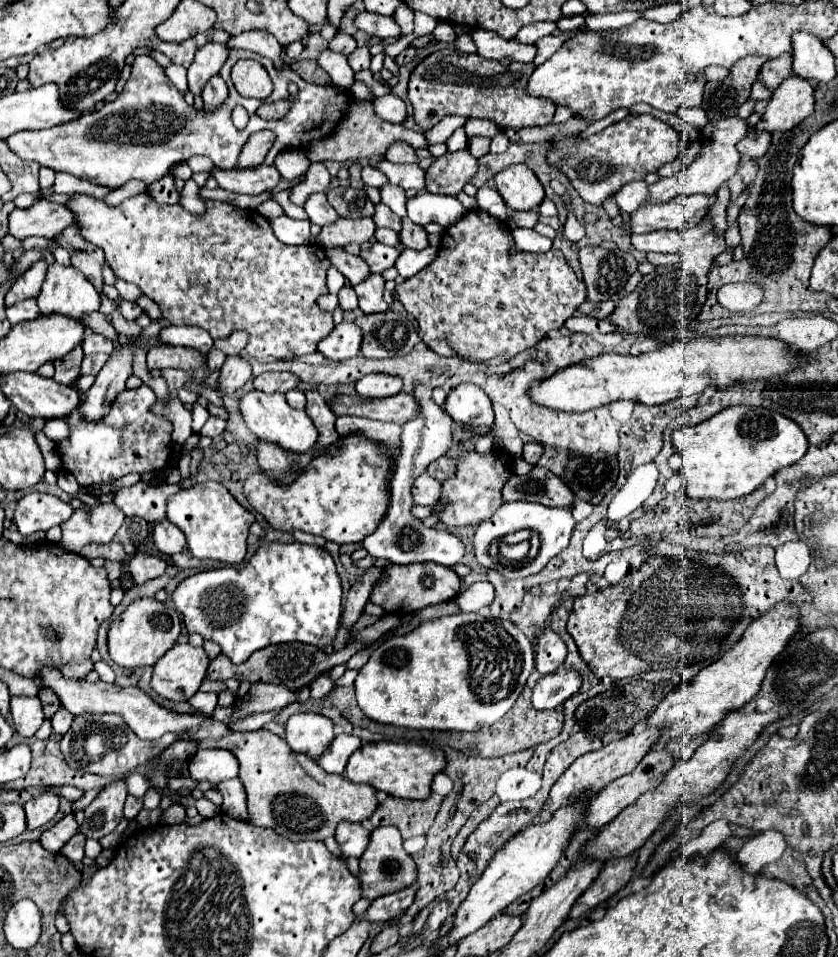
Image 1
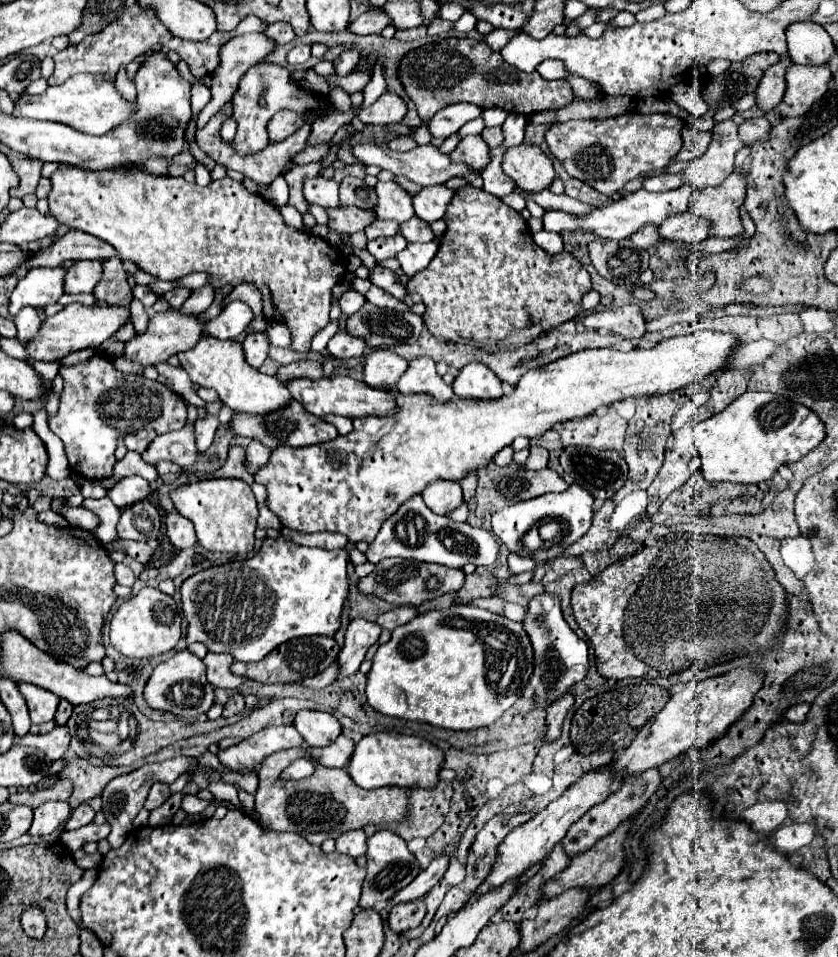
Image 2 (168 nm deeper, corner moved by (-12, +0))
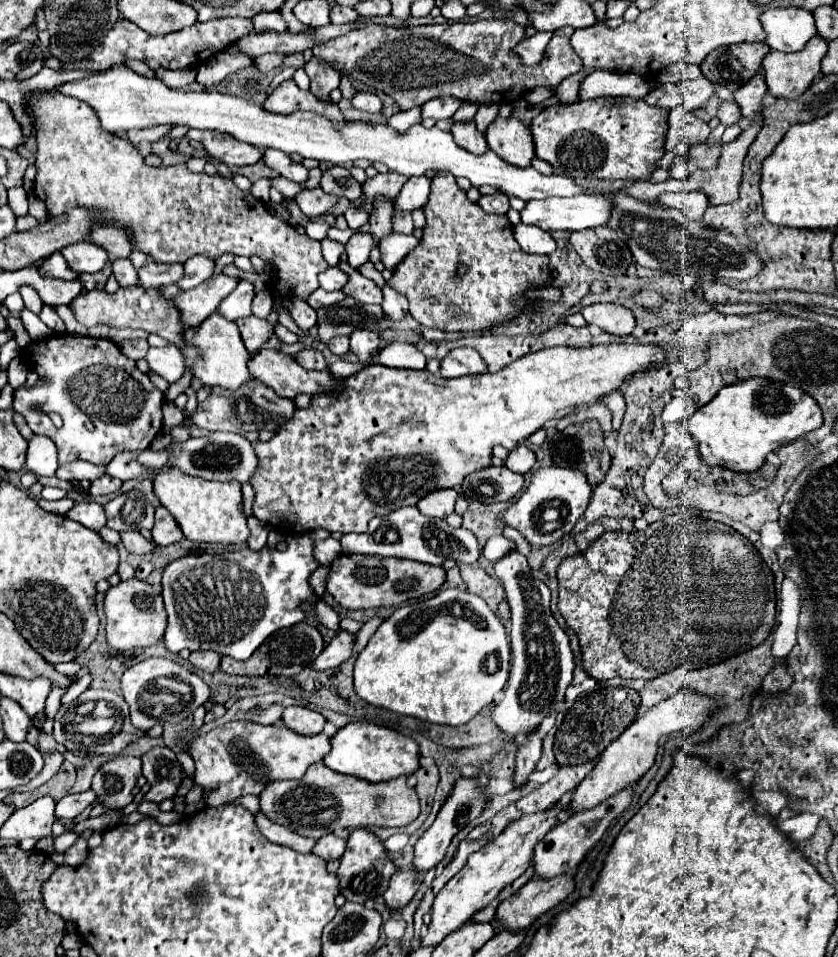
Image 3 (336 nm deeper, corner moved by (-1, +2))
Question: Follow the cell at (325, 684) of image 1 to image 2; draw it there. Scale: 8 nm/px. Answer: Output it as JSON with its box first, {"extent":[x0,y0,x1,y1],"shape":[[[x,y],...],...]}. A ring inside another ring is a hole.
{"extent":[338,619,382,679],"shape":[[[352,619],[348,623],[346,641],[344,641],[344,647],[338,655],[338,663],[340,663],[340,677],[338,679],[344,679],[344,677],[358,671],[368,647],[378,641],[380,633],[382,633],[380,625],[366,621],[366,619]]]}

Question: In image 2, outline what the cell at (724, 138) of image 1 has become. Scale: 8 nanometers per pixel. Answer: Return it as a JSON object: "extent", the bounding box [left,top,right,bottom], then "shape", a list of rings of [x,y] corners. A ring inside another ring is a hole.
{"extent":[682,119,744,189],"shape":[[[726,119],[712,129],[714,137],[708,149],[690,161],[690,167],[682,171],[688,183],[694,189],[702,189],[706,185],[718,185],[726,175],[730,175],[734,167],[734,155],[744,143],[738,139],[738,125],[732,119]]]}

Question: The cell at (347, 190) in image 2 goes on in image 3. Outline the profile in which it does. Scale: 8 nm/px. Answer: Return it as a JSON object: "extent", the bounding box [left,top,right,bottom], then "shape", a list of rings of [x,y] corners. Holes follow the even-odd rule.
{"extent":[321,167,361,201],"shape":[[[331,167],[327,171],[323,171],[323,179],[321,179],[321,189],[329,195],[335,197],[347,197],[351,201],[361,197],[361,183],[357,183],[349,169],[345,167]]]}

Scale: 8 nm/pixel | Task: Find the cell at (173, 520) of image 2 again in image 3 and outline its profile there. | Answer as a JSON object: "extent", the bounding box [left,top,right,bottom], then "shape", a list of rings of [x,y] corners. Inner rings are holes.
{"extent":[151,507,183,545],"shape":[[[165,507],[155,509],[155,525],[151,529],[155,545],[171,545],[183,539],[183,531],[173,521],[173,515]]]}

